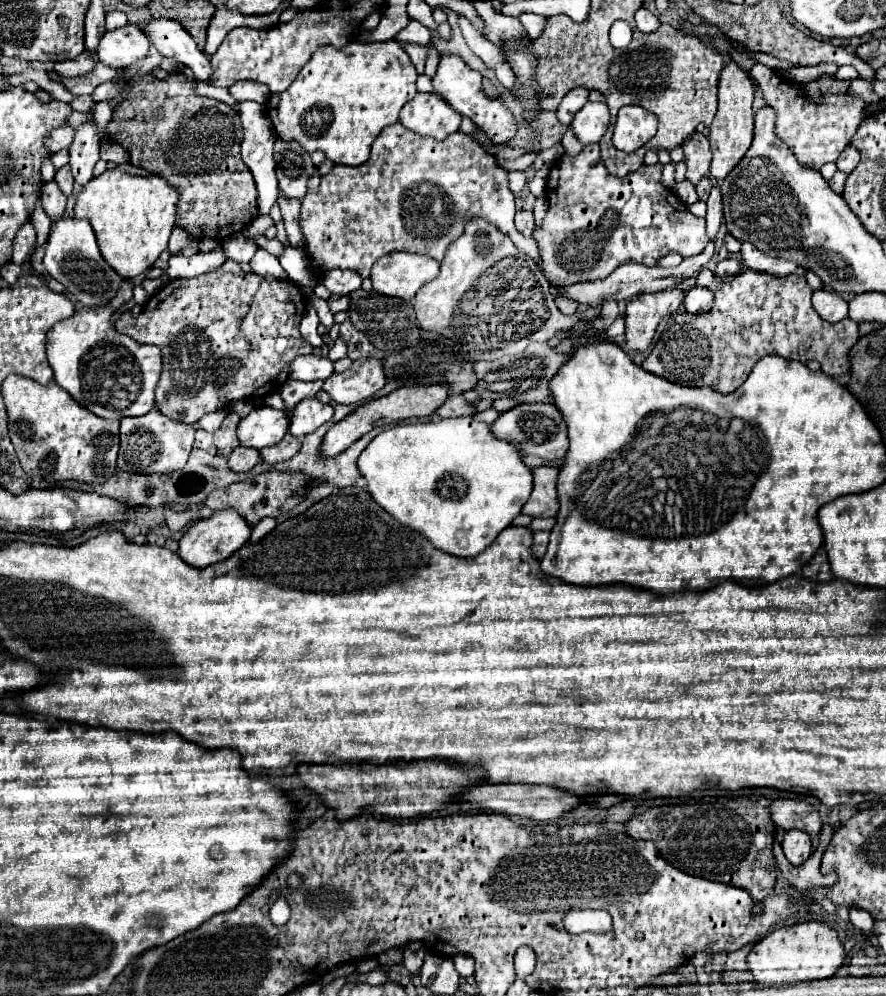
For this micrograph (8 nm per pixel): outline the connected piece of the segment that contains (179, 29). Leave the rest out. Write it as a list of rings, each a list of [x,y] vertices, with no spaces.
[[[151,18],[145,24],[145,30],[163,56],[189,66],[195,72],[195,80],[211,84],[213,70],[209,56],[197,48],[191,34],[187,34],[187,30],[179,22],[169,18]]]

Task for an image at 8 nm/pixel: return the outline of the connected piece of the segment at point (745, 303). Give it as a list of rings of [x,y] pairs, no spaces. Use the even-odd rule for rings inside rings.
[[[703,268],[697,286],[711,288],[715,302],[707,314],[673,314],[659,332],[651,354],[641,364],[681,386],[711,386],[721,394],[737,390],[753,370],[759,358],[777,354],[787,360],[817,360],[827,376],[849,372],[849,350],[857,344],[857,322],[851,318],[837,324],[825,322],[813,308],[813,290],[803,276],[789,274],[777,278],[765,272],[741,270],[735,278],[721,282],[711,270]]]

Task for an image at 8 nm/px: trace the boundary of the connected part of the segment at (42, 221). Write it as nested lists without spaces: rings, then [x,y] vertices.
[[[41,200],[35,202],[35,208],[33,208],[33,212],[31,212],[29,222],[33,224],[33,228],[35,228],[35,232],[37,232],[37,242],[35,242],[35,246],[39,248],[39,246],[43,246],[43,244],[47,242],[47,234],[49,234],[49,226],[51,226],[51,220],[47,218],[47,214],[45,214],[45,210],[43,210]]]

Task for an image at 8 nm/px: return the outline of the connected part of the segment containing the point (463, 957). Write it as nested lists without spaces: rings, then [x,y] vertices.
[[[457,954],[457,956],[453,956],[453,962],[455,962],[455,968],[457,968],[457,972],[463,976],[463,978],[467,978],[467,976],[471,976],[473,974],[473,958],[471,956],[467,956],[467,954]]]

